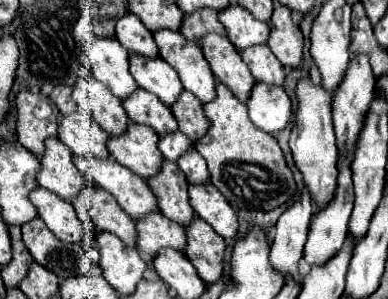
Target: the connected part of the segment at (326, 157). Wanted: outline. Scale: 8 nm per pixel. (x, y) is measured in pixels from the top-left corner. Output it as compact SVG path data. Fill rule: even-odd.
M302 78L296 84L296 100L298 110L294 116L294 126L290 134L290 150L294 156L294 164L304 176L304 182L312 194L312 202L316 208L324 208L328 200L332 198L332 192L336 188L336 160L338 160L338 148L336 148L336 136L332 126L332 96L324 86L314 86L310 78Z

